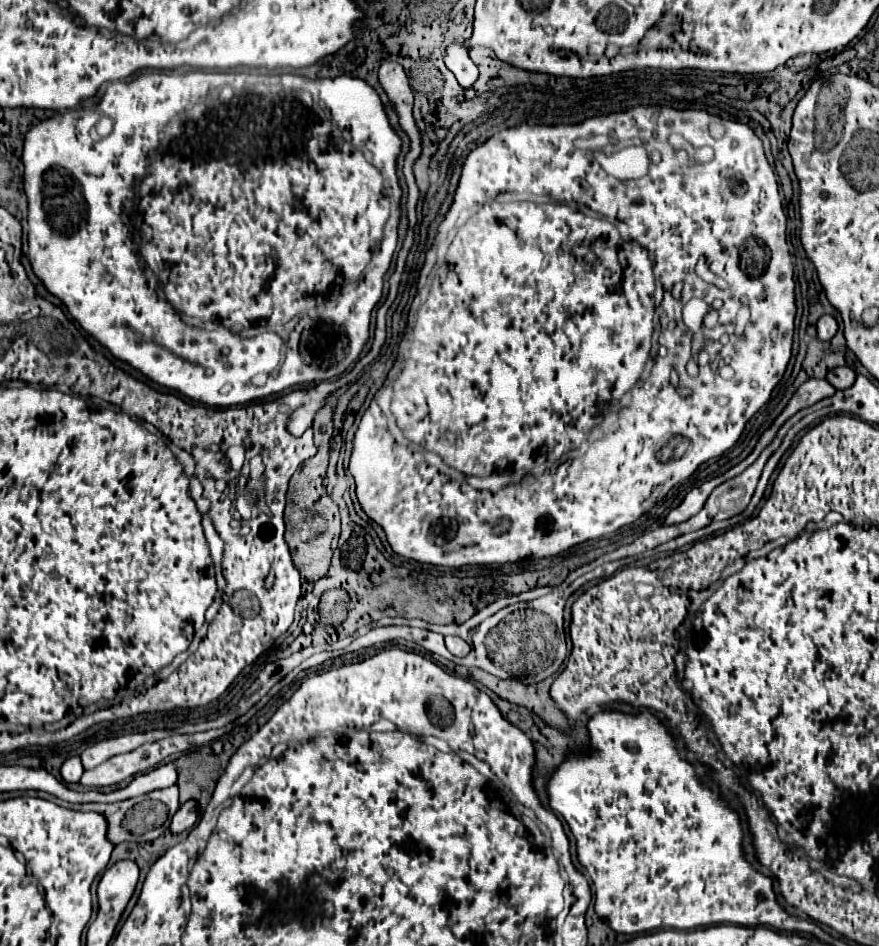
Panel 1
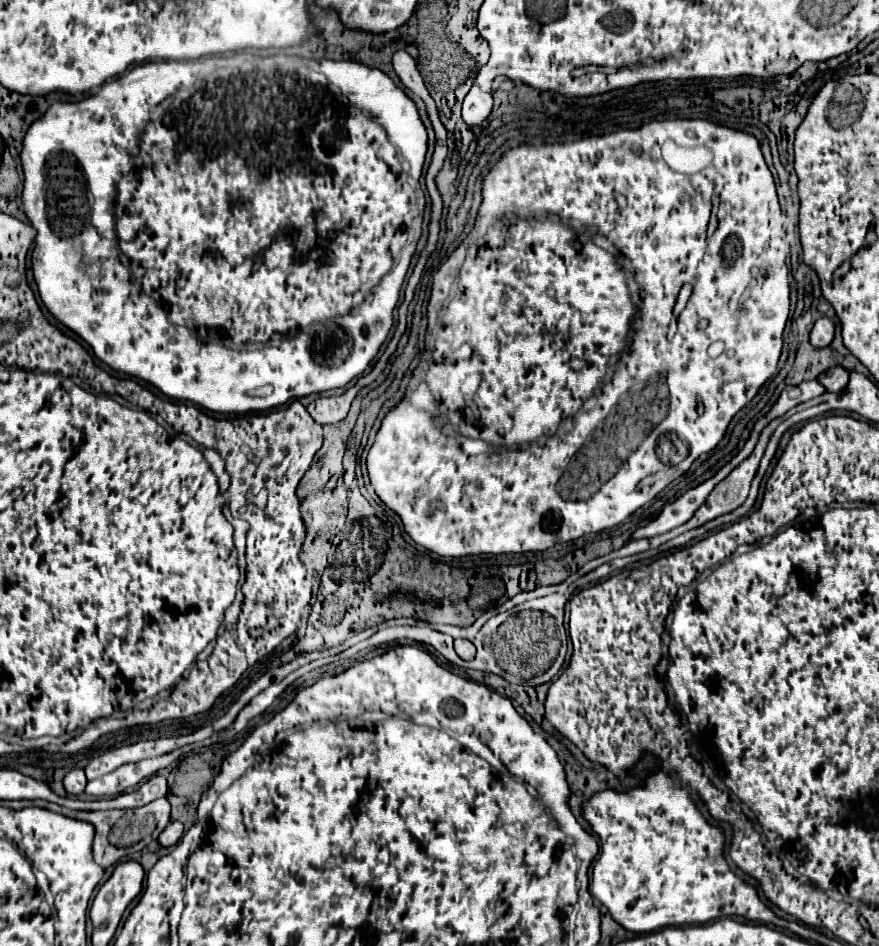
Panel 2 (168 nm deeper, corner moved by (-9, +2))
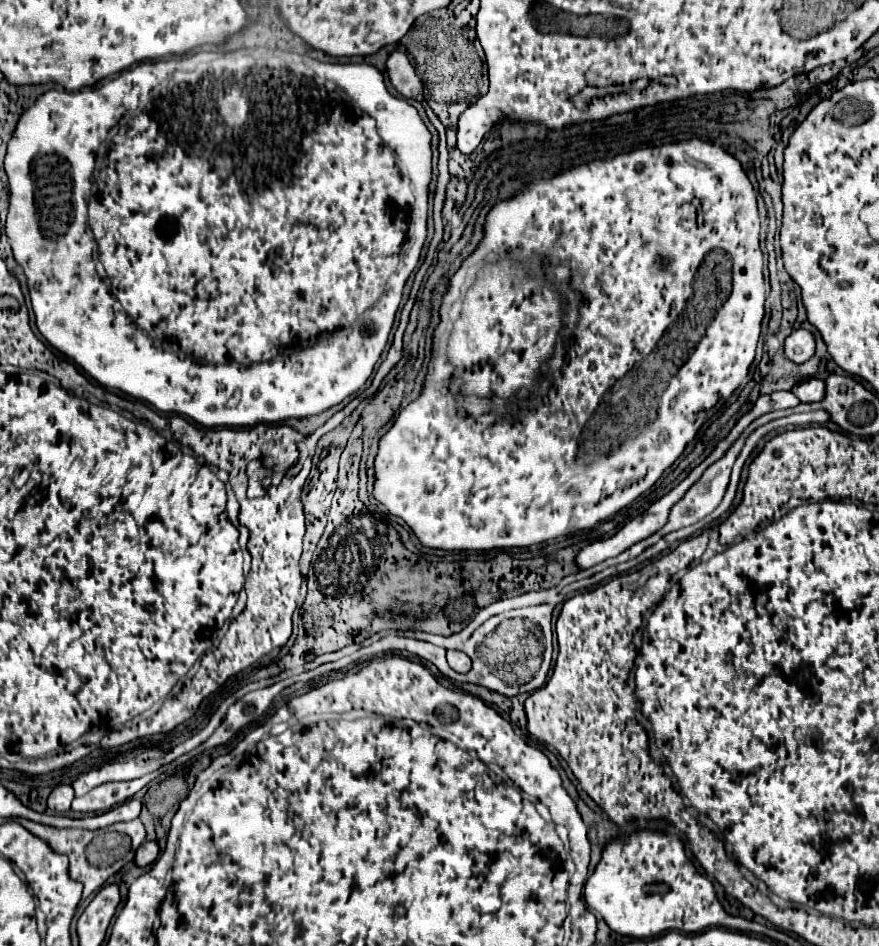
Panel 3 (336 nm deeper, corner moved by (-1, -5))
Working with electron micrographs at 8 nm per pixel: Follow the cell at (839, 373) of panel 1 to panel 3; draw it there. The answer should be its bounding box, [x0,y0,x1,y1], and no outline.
[791,379,825,403]

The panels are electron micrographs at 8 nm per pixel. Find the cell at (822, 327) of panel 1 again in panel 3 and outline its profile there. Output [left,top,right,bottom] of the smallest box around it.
[785,329,815,363]

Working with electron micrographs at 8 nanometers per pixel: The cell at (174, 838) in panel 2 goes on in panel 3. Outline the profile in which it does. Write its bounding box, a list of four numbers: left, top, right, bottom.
[135,841,159,867]

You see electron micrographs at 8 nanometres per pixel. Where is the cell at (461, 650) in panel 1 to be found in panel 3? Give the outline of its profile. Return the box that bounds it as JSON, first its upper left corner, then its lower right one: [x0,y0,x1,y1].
[447,649,471,673]

